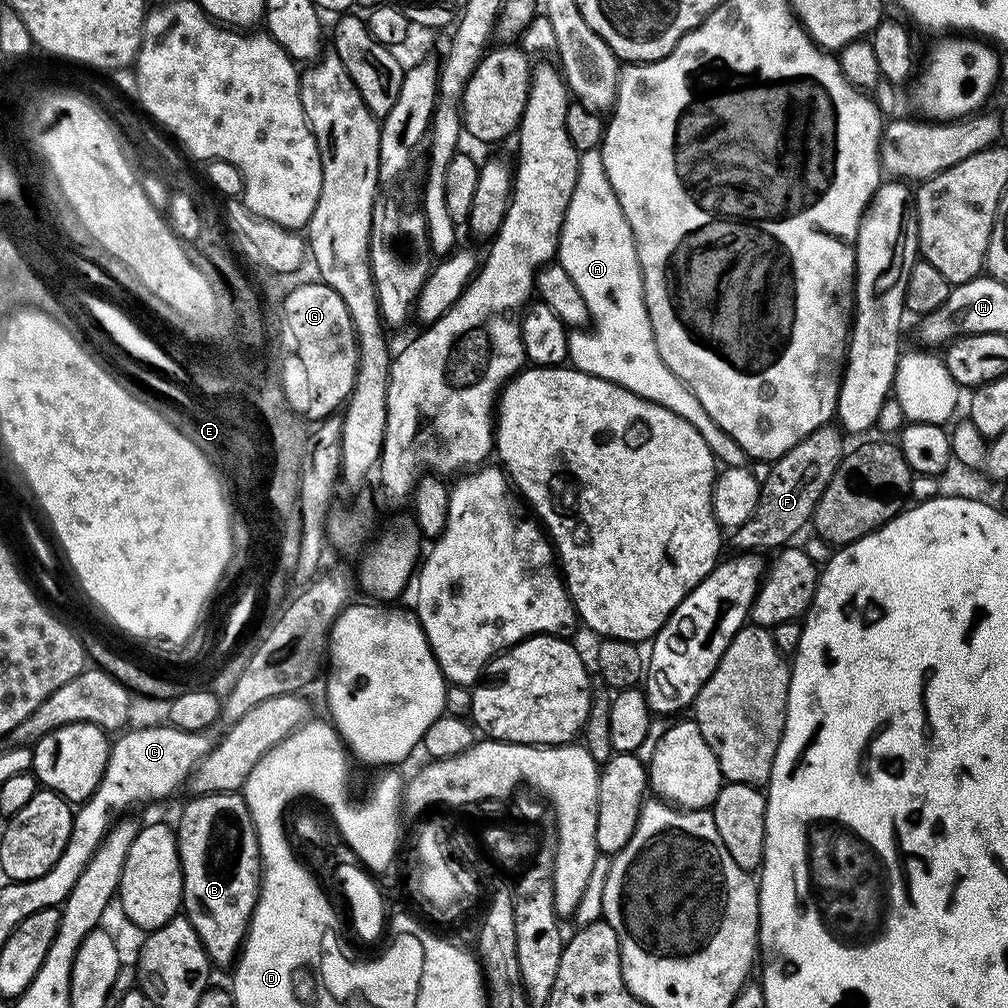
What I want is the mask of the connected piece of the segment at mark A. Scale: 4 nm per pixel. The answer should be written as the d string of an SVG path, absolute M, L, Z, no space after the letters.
M599 151L580 153L576 185L570 198L570 206L564 215L564 224L560 228L558 263L566 270L566 274L580 291L588 307L591 323L593 325L596 323L596 329L593 332L576 330L569 335L568 360L571 367L591 376L614 382L658 406L666 406L666 410L678 414L678 418L686 418L686 422L690 422L690 426L694 426L694 430L698 430L698 434L706 438L706 446L710 446L714 458L724 468L748 468L750 457L746 454L746 450L742 450L742 446L738 446L738 442L734 442L734 438L730 438L730 434L726 434L726 430L722 430L722 426L718 426L718 422L714 422L710 414L706 414L706 410L698 402L692 390L672 373L670 366L666 366L666 362L662 362L658 354L658 346L654 342L652 333L652 323L644 301L644 279L640 273L636 243L632 237L626 214L610 186L610 180L606 178L606 170L602 166Z

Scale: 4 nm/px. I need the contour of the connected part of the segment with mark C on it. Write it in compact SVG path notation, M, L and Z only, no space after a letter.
M169 724L150 728L129 729L109 747L107 768L89 800L83 801L72 819L66 850L80 860L76 875L81 876L89 858L96 852L105 833L130 806L148 799L164 798L180 787L191 775L191 770L211 751L212 744L201 733L181 732Z

